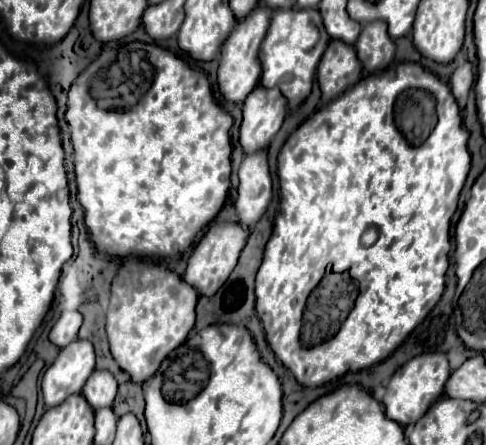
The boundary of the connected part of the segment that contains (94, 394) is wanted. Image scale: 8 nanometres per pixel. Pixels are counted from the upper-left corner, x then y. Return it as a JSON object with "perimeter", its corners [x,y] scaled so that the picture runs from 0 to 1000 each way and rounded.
{"perimeter":[[[195,829],[187,838],[187,852],[179,852],[179,870],[171,870],[167,883],[191,919],[228,915],[241,883],[241,856],[224,834]]]}

